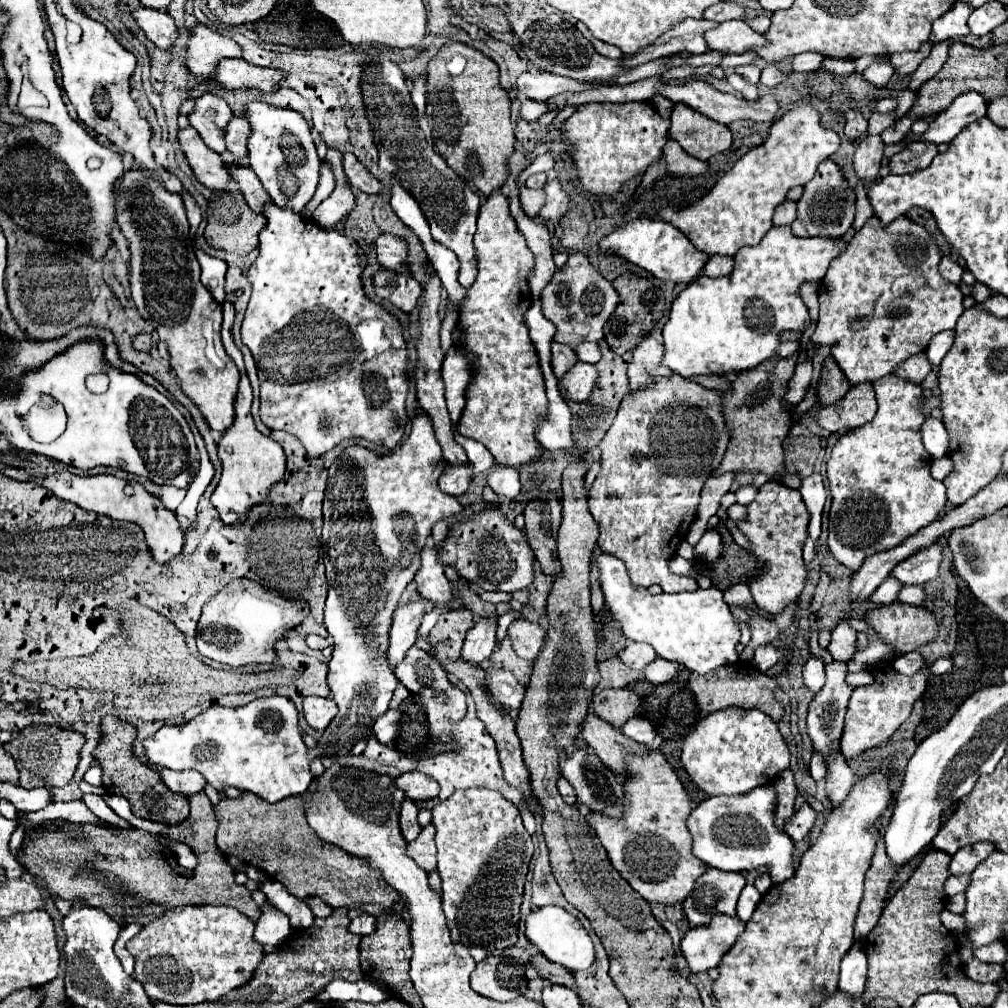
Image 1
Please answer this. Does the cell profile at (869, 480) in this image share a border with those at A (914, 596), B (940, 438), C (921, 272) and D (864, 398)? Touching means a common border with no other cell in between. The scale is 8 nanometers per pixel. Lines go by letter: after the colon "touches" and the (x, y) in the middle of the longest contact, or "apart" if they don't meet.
A: apart
B: touches (922, 440)
C: touches (882, 377)
D: touches (873, 416)

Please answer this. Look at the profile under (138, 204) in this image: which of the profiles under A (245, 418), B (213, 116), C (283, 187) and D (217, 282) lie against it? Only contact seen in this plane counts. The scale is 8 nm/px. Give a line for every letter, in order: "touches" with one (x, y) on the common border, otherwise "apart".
A: touches (236, 396)
B: apart
C: apart
D: touches (201, 280)

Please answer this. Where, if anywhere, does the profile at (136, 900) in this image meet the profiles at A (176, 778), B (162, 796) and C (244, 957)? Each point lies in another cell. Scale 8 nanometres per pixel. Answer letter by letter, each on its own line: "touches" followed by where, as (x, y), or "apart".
A: touches (195, 792)
B: touches (189, 809)
C: touches (203, 905)

